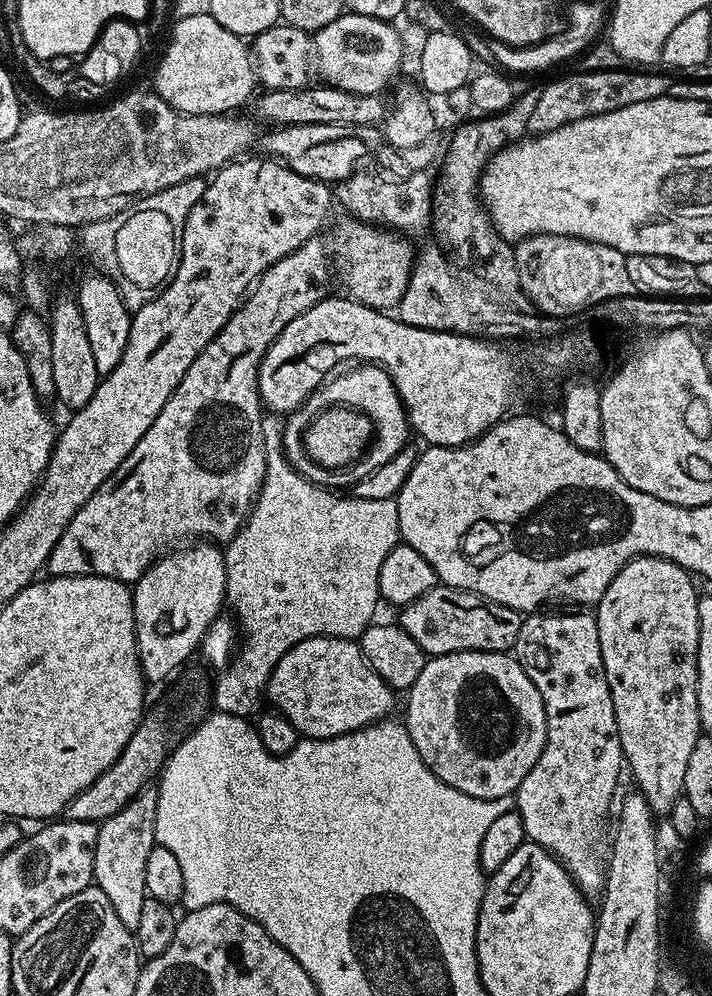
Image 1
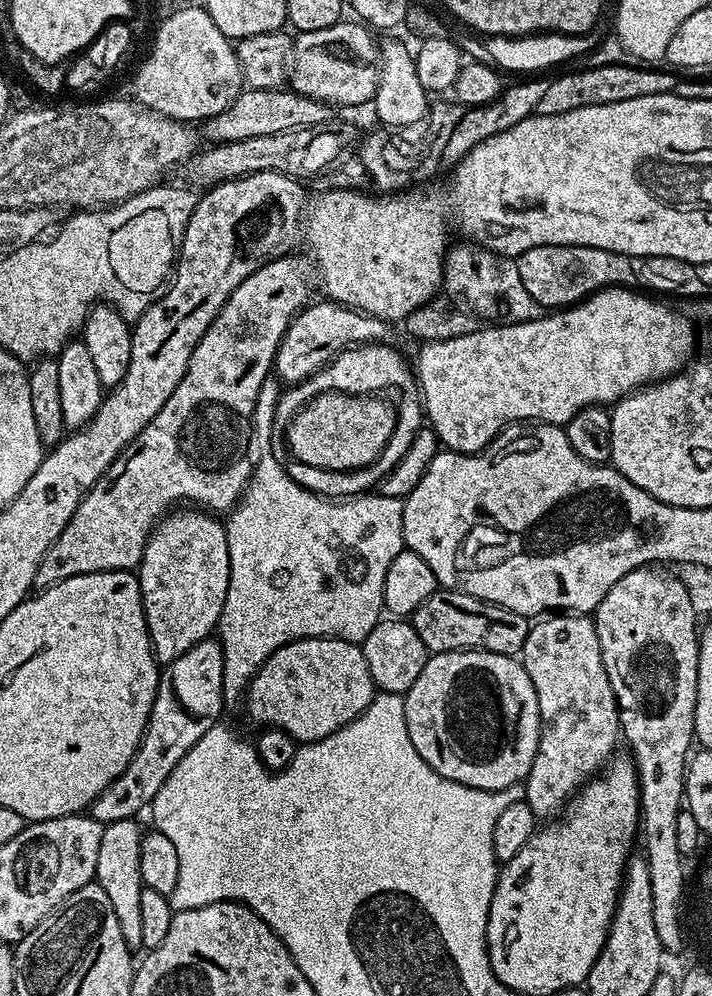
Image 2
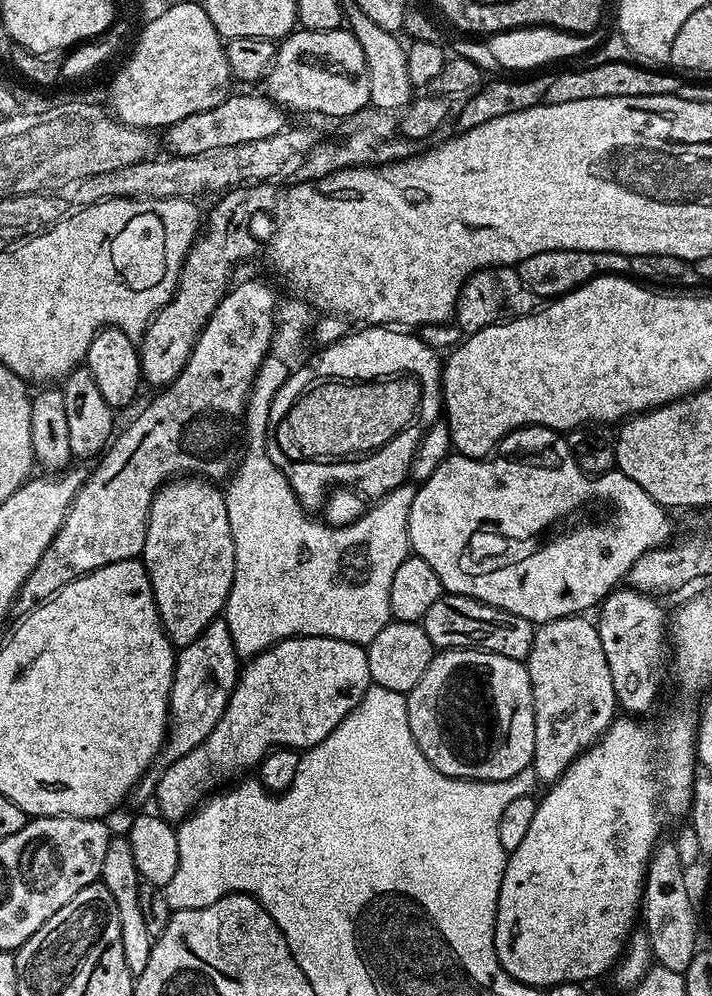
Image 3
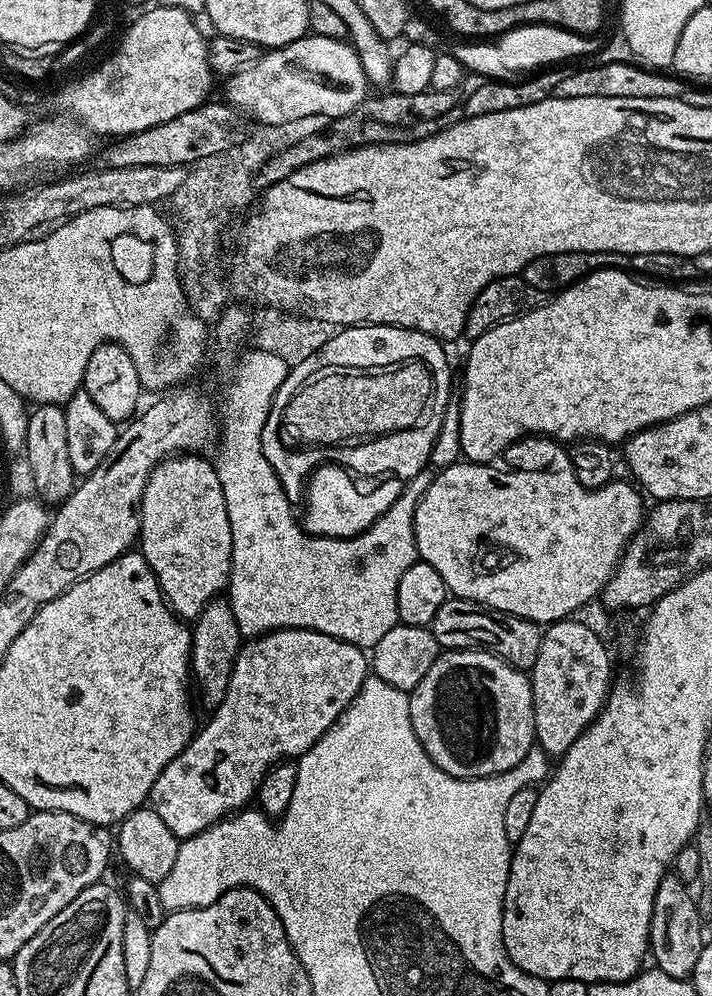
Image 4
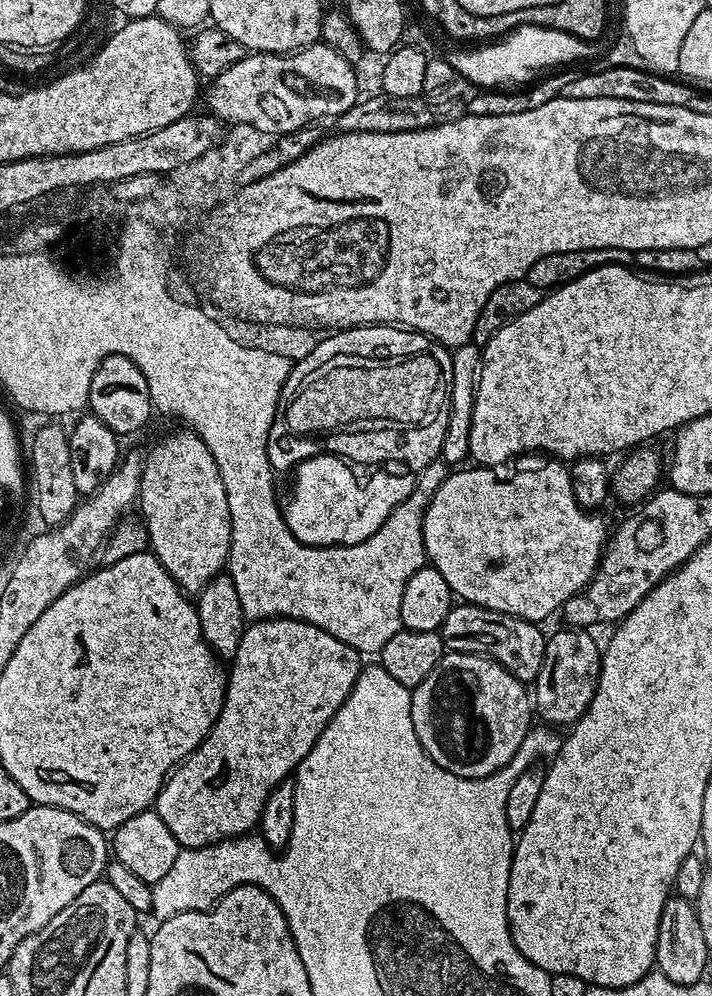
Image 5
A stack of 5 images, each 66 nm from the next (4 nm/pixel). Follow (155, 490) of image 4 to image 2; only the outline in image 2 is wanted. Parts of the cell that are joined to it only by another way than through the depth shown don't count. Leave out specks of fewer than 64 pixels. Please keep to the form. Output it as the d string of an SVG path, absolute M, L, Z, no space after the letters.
M180 506L175 510L167 513L157 523L153 534L146 542L144 547L144 556L140 559L140 567L138 575L140 577L140 601L144 604L144 617L146 618L146 626L148 633L152 639L152 652L156 655L157 661L161 665L169 666L175 662L179 656L189 651L196 643L211 637L217 631L220 615L222 614L222 606L226 602L226 590L230 582L230 546L228 545L228 529L223 523L220 524L215 515L207 510L201 510L195 506Z

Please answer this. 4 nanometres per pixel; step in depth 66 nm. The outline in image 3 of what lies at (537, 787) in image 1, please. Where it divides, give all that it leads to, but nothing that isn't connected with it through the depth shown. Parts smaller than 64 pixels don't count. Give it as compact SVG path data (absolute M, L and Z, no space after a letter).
M584 614L574 616L563 616L557 620L548 620L545 624L539 625L534 634L534 642L530 646L530 654L526 661L526 667L530 674L530 686L534 694L534 754L532 755L531 767L536 771L537 781L555 782L556 779L565 772L570 766L570 762L574 762L574 758L578 758L591 744L595 744L596 739L602 735L606 729L612 725L613 720L618 716L618 701L616 691L614 690L614 682L610 678L610 666L606 662L606 650L602 650L602 638L600 637L599 627L595 623L588 621L589 617Z

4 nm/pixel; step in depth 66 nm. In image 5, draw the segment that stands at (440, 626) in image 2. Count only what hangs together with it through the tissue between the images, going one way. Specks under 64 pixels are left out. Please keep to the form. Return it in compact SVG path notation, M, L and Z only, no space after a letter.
M460 602L450 610L450 614L446 614L446 622L442 622L439 634L447 651L489 656L491 660L497 660L511 676L518 678L521 684L528 686L538 678L538 670L542 670L542 658L546 654L546 632L540 628L543 627L531 620Z

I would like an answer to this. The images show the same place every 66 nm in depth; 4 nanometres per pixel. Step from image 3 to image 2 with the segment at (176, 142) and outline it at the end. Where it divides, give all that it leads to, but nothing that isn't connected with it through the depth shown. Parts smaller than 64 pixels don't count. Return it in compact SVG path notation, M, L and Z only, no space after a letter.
M288 86L270 90L245 87L238 98L234 98L234 102L222 110L222 114L214 114L209 120L203 121L202 136L217 145L262 135L282 134L295 128L314 127L331 121L334 116L332 112L333 105L306 98L306 94L298 94Z

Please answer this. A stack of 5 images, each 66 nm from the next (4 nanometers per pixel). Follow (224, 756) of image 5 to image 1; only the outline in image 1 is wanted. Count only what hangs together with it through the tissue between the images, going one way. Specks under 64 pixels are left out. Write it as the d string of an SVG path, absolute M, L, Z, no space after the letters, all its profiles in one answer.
M311 636L298 642L282 658L268 679L266 700L309 740L325 740L356 732L389 715L394 690L368 665L356 640Z

